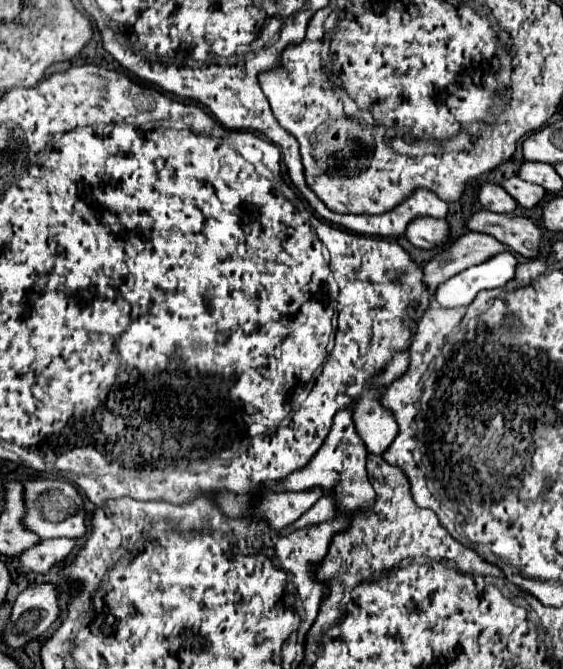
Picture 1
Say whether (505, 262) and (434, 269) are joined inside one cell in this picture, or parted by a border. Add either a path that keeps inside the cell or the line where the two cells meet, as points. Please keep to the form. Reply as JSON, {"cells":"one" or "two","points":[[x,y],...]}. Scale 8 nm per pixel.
{"cells":"two","points":[[436,289],[440,283],[444,283],[450,277],[465,271],[468,267],[484,263],[484,261],[491,259],[494,255],[507,250]]}

